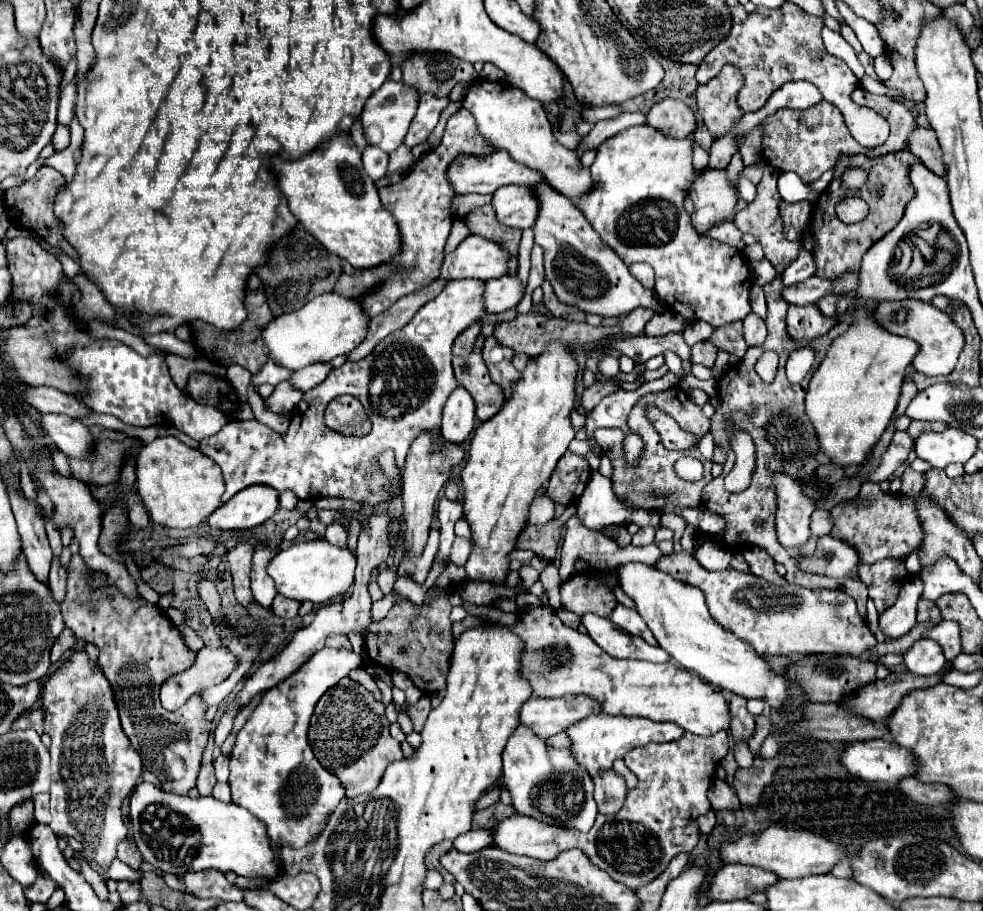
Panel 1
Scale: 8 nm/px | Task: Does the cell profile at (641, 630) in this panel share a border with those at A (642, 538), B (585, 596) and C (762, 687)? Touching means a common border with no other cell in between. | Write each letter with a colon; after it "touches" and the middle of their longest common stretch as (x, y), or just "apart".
A: apart
B: touches (612, 609)
C: touches (647, 625)

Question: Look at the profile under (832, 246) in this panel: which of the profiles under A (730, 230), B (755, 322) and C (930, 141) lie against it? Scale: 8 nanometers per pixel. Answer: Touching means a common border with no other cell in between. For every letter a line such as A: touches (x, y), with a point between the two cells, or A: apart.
A: apart
B: apart
C: touches (913, 155)

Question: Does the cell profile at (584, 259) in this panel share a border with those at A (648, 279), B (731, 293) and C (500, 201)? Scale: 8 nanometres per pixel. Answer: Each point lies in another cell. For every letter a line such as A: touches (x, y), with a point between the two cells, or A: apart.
A: touches (637, 280)
B: touches (598, 234)
C: touches (537, 205)

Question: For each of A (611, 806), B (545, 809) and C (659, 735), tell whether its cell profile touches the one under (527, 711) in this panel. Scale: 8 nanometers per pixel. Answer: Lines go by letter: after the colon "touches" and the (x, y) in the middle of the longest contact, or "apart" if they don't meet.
A: apart
B: touches (532, 731)
C: touches (580, 720)

